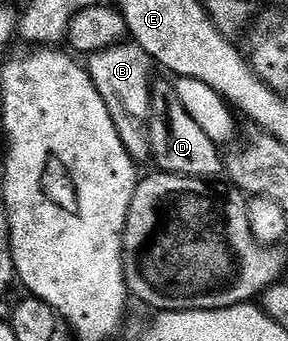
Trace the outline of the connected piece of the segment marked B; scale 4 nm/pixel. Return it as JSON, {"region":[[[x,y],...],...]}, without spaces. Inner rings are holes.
{"region":[[[118,43],[87,57],[89,78],[95,83],[103,103],[107,103],[107,111],[111,115],[111,123],[115,123],[115,131],[119,131],[119,139],[123,139],[123,147],[127,147],[127,155],[138,163],[148,162],[149,151],[149,112],[153,98],[153,85],[149,76],[155,70],[155,63],[135,43]]]}

